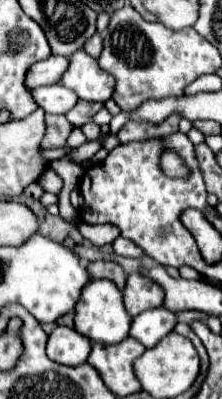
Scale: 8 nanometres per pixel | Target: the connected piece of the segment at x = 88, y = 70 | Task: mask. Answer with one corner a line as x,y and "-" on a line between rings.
83,49
73,53
69,59
71,59
71,65
61,79
65,87
73,89
83,101
105,103
113,97
115,79
99,67
97,59
89,57

